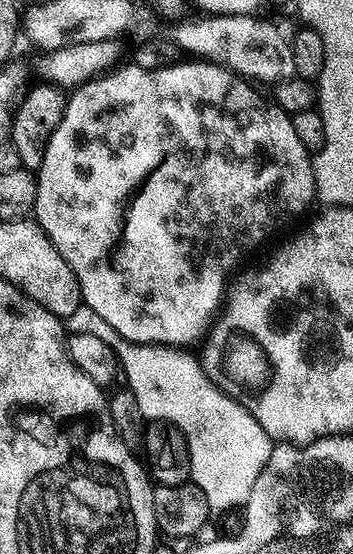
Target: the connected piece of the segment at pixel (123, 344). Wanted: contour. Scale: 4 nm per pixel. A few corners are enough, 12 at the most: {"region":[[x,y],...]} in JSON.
{"region":[[94,310],[145,421],[182,430],[213,513],[247,505],[274,441],[179,347],[130,342]]}

